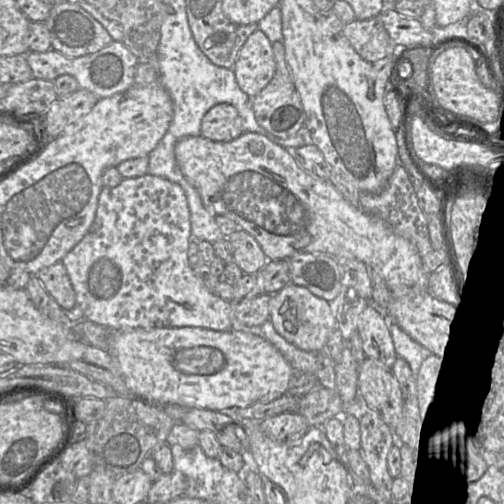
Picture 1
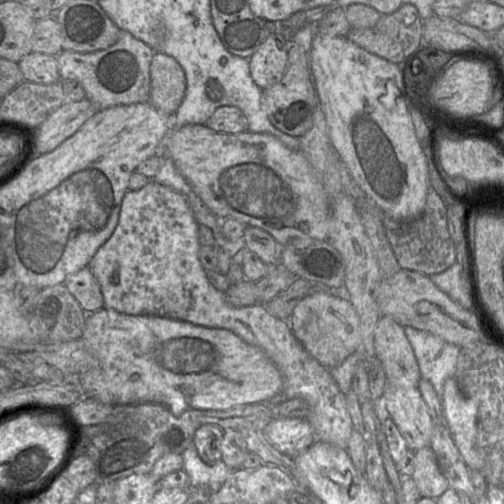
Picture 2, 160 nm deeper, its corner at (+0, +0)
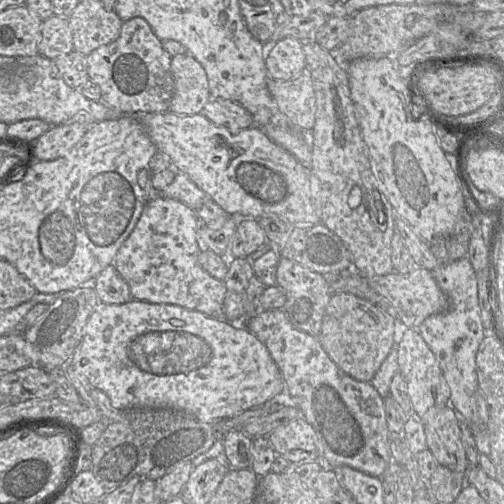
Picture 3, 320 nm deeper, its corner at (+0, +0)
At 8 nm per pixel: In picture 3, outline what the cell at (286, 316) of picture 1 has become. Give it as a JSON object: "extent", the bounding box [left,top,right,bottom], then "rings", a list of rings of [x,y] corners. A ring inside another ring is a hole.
{"extent":[317,293,395,382],"rings":[[[333,293],[317,338],[343,373],[371,382],[394,346],[394,333],[395,319],[376,305],[350,293]]]}

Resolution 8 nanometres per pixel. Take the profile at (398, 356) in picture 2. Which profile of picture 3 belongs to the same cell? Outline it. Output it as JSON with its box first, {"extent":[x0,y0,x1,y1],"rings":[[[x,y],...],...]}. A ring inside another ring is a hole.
{"extent":[397,327,450,419],"rings":[[[408,327],[397,344],[397,350],[399,372],[406,383],[414,415],[422,419],[429,409],[450,405],[450,389],[439,362],[418,329]]]}

